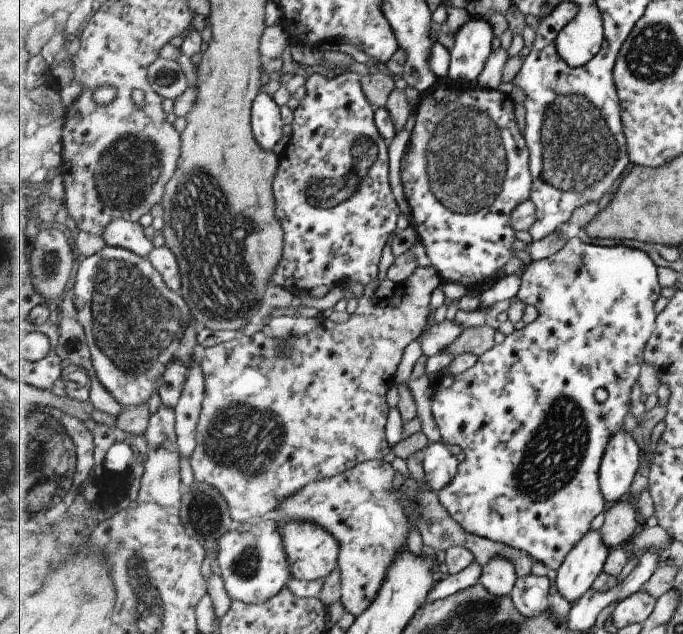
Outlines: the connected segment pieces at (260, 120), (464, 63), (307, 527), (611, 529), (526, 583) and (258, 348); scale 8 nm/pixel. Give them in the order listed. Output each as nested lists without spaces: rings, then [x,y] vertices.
[[[262,91],[252,105],[252,130],[265,150],[281,150],[278,143],[283,138],[281,108],[269,94]]]
[[[472,16],[454,37],[448,78],[461,85],[477,84],[487,56],[493,52],[493,26],[484,19]]]
[[[291,520],[287,522],[287,526],[283,527],[282,536],[293,579],[321,580],[330,576],[337,569],[341,546],[339,546],[339,540],[323,526],[315,522],[307,522],[307,520]]]
[[[617,502],[605,513],[604,525],[600,528],[600,532],[603,542],[610,549],[631,541],[639,524],[644,521],[629,502]]]
[[[523,576],[518,578],[512,600],[525,618],[537,618],[549,608],[551,580],[547,576]]]
[[[431,265],[430,267],[419,267],[412,277],[409,277],[402,285],[395,288],[394,293],[387,299],[371,302],[371,294],[377,290],[381,284],[381,278],[376,278],[371,284],[364,287],[363,294],[357,298],[358,305],[351,318],[344,323],[319,325],[307,334],[297,335],[293,333],[284,339],[272,337],[267,329],[261,330],[252,336],[242,336],[233,340],[221,343],[212,348],[207,348],[201,354],[201,368],[205,376],[205,399],[203,402],[203,412],[197,428],[197,448],[193,452],[190,462],[194,478],[197,482],[207,482],[213,488],[217,488],[227,504],[231,518],[238,524],[244,524],[251,518],[261,518],[267,512],[275,511],[275,508],[297,493],[297,490],[305,488],[309,482],[319,480],[319,478],[332,478],[339,474],[344,474],[347,470],[352,470],[355,466],[366,461],[381,460],[387,458],[393,452],[392,445],[387,440],[385,426],[387,426],[387,416],[389,416],[389,404],[387,404],[387,388],[393,383],[393,378],[399,370],[401,358],[405,348],[423,334],[427,320],[429,320],[429,306],[432,306],[433,291],[439,286],[442,279],[439,277],[438,270]]]

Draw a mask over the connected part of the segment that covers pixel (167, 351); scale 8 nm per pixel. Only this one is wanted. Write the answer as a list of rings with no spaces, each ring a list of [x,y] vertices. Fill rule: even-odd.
[[[110,245],[98,254],[81,260],[73,289],[79,323],[85,330],[99,382],[122,406],[148,404],[153,392],[160,392],[159,377],[163,380],[169,364],[177,358],[185,332],[194,320],[192,308],[180,293],[167,286],[151,260]]]

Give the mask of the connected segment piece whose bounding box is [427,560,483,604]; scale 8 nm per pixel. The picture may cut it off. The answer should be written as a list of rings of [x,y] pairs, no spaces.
[[[475,560],[471,566],[463,570],[460,574],[450,576],[443,581],[435,584],[434,588],[427,596],[427,604],[437,602],[437,600],[445,600],[461,590],[472,588],[479,584],[482,578],[482,566]]]

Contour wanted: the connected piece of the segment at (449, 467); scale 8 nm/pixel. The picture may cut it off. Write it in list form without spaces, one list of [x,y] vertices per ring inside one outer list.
[[[443,442],[430,443],[423,452],[426,480],[436,493],[451,484],[460,466],[459,460],[451,454],[446,445]]]

